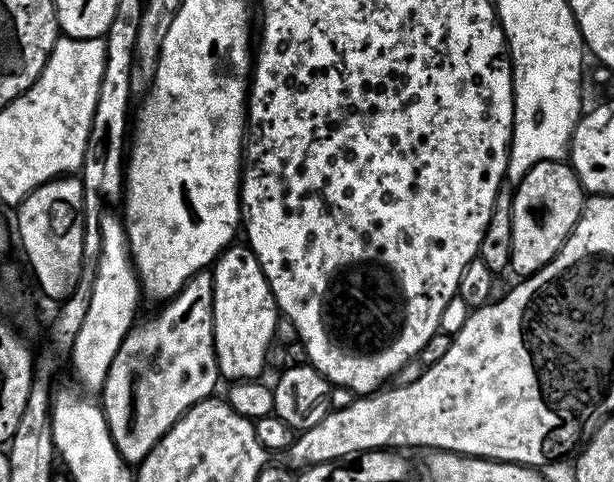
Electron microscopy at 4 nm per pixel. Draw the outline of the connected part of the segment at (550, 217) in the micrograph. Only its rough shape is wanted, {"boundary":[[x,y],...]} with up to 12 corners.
{"boundary":[[545,160],[513,189],[510,268],[541,270],[578,225],[584,189]]}

